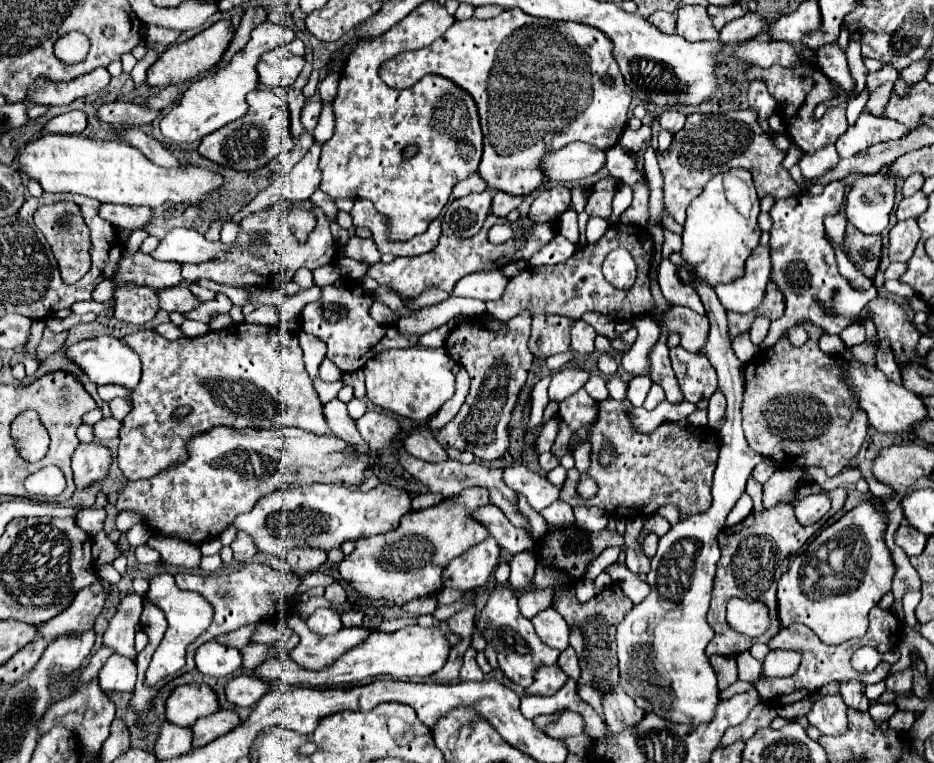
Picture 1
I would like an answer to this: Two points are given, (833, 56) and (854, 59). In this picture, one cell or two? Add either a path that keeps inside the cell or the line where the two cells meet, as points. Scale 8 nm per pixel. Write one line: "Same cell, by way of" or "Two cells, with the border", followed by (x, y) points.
Two cells, with the border (845, 53), (847, 55), (847, 62), (850, 68), (850, 73), (852, 74), (852, 77), (855, 81), (854, 95)

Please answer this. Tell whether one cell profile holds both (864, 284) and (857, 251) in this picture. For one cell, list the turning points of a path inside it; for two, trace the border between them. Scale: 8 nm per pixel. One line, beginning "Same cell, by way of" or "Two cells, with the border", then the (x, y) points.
Two cells, with the border (841, 248), (848, 255), (848, 259), (856, 265), (858, 271), (862, 271), (868, 279), (874, 280)

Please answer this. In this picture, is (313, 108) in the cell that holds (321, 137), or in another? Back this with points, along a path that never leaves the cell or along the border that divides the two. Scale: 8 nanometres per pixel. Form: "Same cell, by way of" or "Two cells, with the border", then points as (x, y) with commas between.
Two cells, with the border (312, 134), (313, 130), (316, 128), (319, 118), (321, 118), (323, 104)

